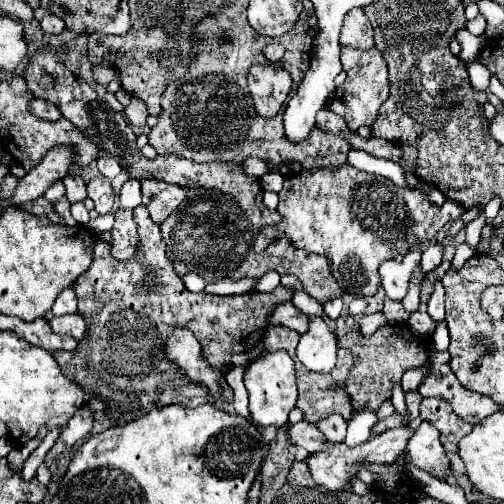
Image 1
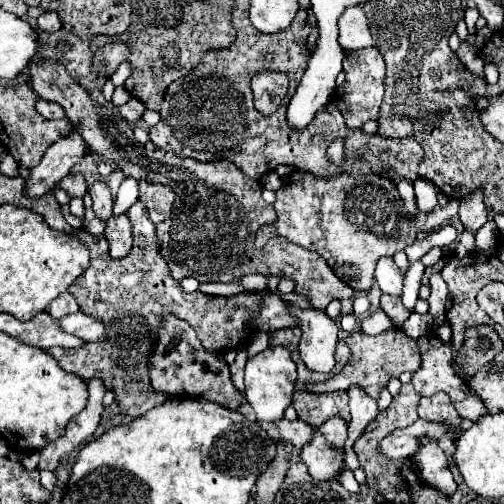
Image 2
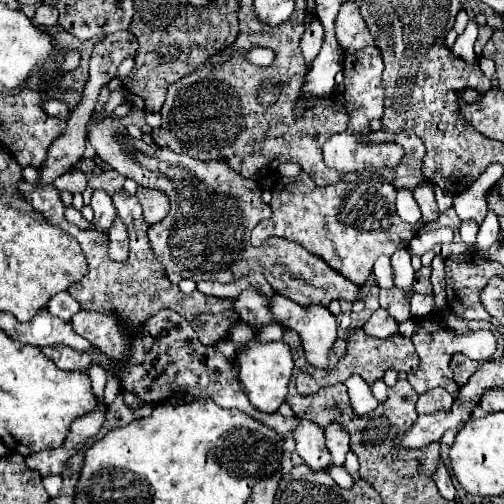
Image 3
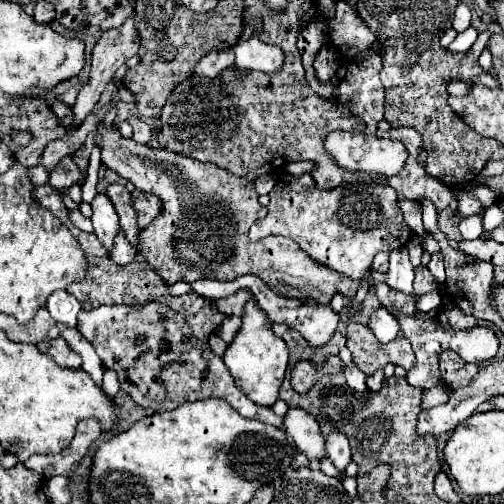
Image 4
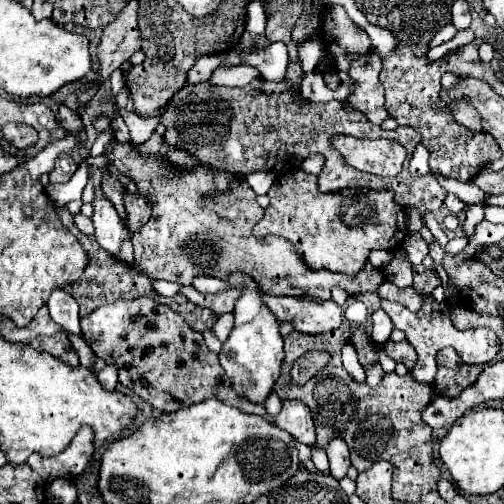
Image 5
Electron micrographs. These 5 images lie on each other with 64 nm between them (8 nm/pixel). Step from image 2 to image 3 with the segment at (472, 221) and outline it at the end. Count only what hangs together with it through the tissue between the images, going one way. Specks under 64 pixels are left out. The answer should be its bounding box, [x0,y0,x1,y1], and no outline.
[454,166,502,224]

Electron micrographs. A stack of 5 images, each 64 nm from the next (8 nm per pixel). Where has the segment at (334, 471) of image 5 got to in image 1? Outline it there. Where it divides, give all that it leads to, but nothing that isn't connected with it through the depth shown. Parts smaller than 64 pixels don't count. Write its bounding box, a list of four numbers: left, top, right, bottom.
[316,416,346,442]

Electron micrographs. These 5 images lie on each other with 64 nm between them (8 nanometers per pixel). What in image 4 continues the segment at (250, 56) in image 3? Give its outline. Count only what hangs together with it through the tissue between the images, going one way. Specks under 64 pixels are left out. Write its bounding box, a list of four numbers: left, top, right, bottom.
[232,36,284,74]

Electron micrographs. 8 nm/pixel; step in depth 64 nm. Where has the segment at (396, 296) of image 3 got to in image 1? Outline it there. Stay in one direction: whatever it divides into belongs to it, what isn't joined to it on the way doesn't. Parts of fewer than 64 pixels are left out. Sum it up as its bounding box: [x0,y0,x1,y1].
[384,300,408,324]

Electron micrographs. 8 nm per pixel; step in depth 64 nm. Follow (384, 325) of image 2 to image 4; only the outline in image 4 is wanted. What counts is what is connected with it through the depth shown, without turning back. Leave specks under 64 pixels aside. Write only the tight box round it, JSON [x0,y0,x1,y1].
[368,306,400,342]

